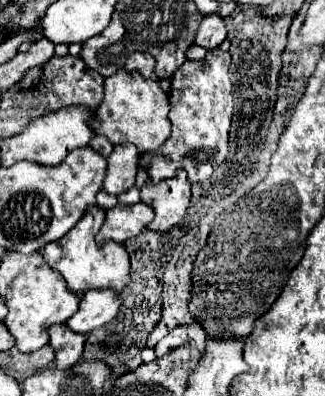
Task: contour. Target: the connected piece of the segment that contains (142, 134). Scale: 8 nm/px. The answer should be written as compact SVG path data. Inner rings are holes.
M119 69L105 77L105 97L99 109L95 109L95 115L89 119L89 127L95 133L105 135L113 145L133 143L139 153L157 151L171 133L171 123L167 121L169 107L169 97L161 91L157 81L143 81L139 73Z

